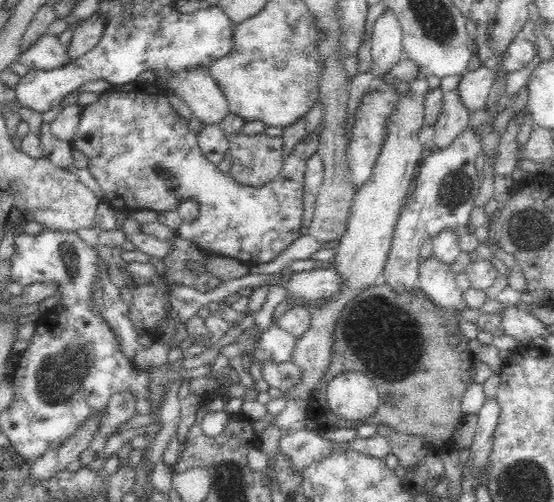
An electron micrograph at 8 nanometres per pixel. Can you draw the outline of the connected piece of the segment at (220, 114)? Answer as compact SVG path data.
M209 68L181 72L181 75L173 79L156 79L155 84L174 89L187 103L191 115L202 124L221 125L230 112L227 98L211 77Z

